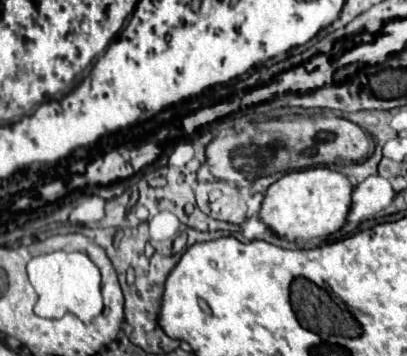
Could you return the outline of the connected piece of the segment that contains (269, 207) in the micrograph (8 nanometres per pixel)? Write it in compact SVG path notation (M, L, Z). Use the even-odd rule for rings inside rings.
M314 167L304 171L292 171L272 183L260 207L260 219L282 239L286 241L310 241L338 231L350 209L352 185L348 177L328 167Z

